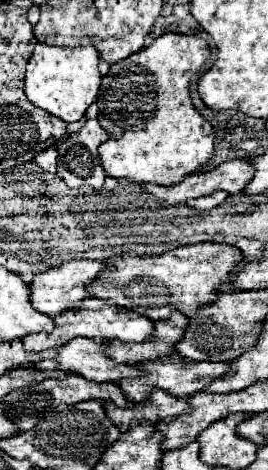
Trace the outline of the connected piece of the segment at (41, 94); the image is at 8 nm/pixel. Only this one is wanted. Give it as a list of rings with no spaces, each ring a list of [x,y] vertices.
[[[37,42],[25,74],[25,94],[41,110],[65,120],[77,122],[89,104],[97,100],[101,74],[99,74],[99,52],[95,46],[77,46],[77,48],[57,48]]]

